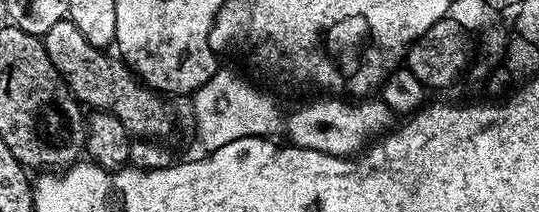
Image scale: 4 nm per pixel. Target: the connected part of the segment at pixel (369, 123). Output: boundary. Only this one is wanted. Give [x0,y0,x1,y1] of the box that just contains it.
[284,96,394,158]

